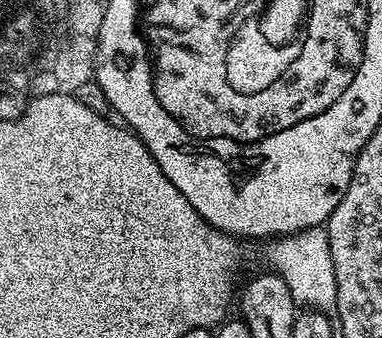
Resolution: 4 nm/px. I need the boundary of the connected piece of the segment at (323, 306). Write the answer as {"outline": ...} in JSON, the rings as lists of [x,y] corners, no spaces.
{"outline":[[[323,225],[291,233],[288,237],[277,237],[266,242],[267,261],[272,270],[285,279],[285,287],[293,295],[296,306],[308,310],[334,314],[337,279],[333,271],[333,255],[329,251],[329,235]]]}

